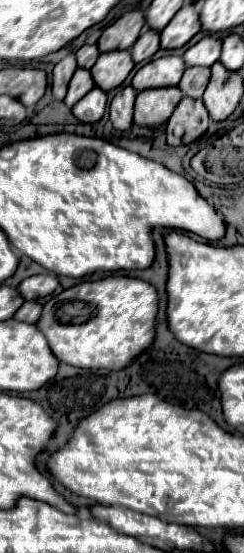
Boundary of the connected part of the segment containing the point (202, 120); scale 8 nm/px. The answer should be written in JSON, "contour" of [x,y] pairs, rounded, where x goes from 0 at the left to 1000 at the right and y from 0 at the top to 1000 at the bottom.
{"contour":[[[754,174],[689,217],[680,253],[705,264],[779,260],[820,242],[844,239],[852,221],[861,221],[861,213],[836,195],[836,184],[820,177],[787,181],[787,177]]]}

